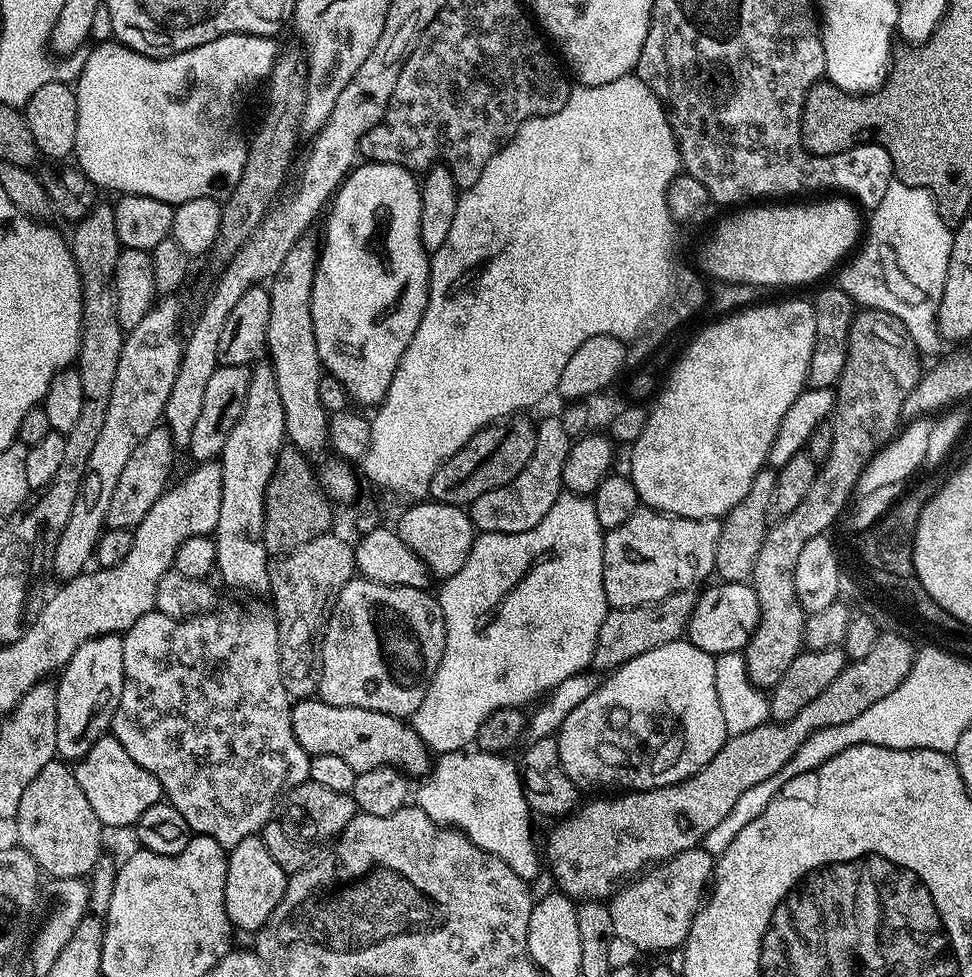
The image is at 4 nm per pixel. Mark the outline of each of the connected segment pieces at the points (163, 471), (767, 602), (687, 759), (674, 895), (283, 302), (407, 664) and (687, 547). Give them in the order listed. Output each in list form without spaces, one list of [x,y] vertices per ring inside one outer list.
[[[163,426],[150,430],[150,434],[146,434],[146,438],[138,442],[138,450],[134,450],[134,454],[126,458],[126,467],[118,477],[118,486],[114,486],[114,498],[110,498],[110,510],[106,510],[104,519],[108,528],[131,530],[142,522],[142,518],[146,518],[150,506],[154,506],[154,502],[158,502],[160,495],[167,492],[170,487],[176,455],[177,446],[167,428]]]
[[[865,307],[857,311],[852,317],[850,334],[848,335],[848,353],[846,366],[840,375],[839,384],[835,385],[836,406],[830,417],[833,428],[833,441],[829,456],[819,465],[814,486],[806,493],[806,498],[798,502],[798,506],[786,518],[775,521],[769,527],[766,538],[762,542],[762,550],[758,550],[758,558],[754,562],[754,570],[750,577],[752,588],[758,594],[760,607],[760,621],[750,638],[750,642],[743,650],[746,670],[750,682],[754,682],[761,690],[770,690],[786,674],[790,662],[804,648],[804,622],[806,613],[802,602],[798,602],[798,594],[794,590],[794,568],[798,566],[798,558],[802,555],[802,546],[810,542],[810,538],[825,535],[828,527],[845,515],[850,501],[856,491],[856,484],[867,468],[867,464],[875,458],[876,453],[891,443],[902,424],[902,402],[906,402],[910,390],[920,381],[921,353],[917,352],[916,344],[910,338],[906,326],[898,318],[886,314],[877,308]]]
[[[687,638],[666,642],[666,646],[658,646],[654,650],[646,650],[646,654],[638,654],[621,668],[615,669],[601,683],[600,688],[594,690],[594,694],[590,694],[590,698],[586,698],[586,702],[582,702],[582,706],[574,709],[560,726],[555,742],[566,774],[577,786],[584,788],[585,786],[592,788],[597,784],[600,788],[616,788],[612,790],[643,790],[677,784],[690,778],[698,770],[702,770],[702,766],[706,766],[706,762],[710,762],[710,758],[714,758],[714,754],[718,754],[718,750],[722,750],[722,746],[729,737],[726,730],[726,718],[722,718],[722,706],[718,706],[718,686],[714,686],[715,673],[716,657],[711,656],[706,650],[698,650],[698,646],[691,644]]]
[[[702,846],[649,867],[643,874],[629,879],[611,897],[608,909],[614,922],[614,934],[634,942],[640,954],[679,949],[690,934],[690,926],[702,907],[713,876],[714,858]]]
[[[301,238],[290,246],[290,254],[282,262],[278,274],[270,281],[270,326],[268,327],[268,343],[266,356],[272,365],[274,382],[278,382],[278,395],[282,398],[282,414],[284,415],[284,435],[291,447],[299,452],[313,454],[329,447],[328,417],[330,413],[318,399],[318,382],[322,375],[322,365],[318,358],[318,342],[314,342],[314,318],[310,314],[310,298],[314,290],[314,274],[316,273],[316,257],[318,244],[309,238]]]
[[[353,578],[338,594],[336,603],[332,605],[332,614],[328,618],[328,627],[324,629],[322,643],[320,645],[320,687],[319,699],[324,700],[330,706],[354,706],[362,710],[374,710],[382,714],[411,718],[422,706],[422,698],[426,698],[426,690],[438,670],[438,662],[442,662],[442,650],[446,646],[446,626],[442,618],[440,601],[431,591],[423,588],[407,588],[397,584],[379,584],[373,580]]]
[[[638,510],[622,526],[604,533],[604,589],[609,609],[633,608],[664,600],[675,592],[695,589],[699,580],[710,577],[716,570],[716,551],[721,521],[717,518],[682,518],[666,512]]]

